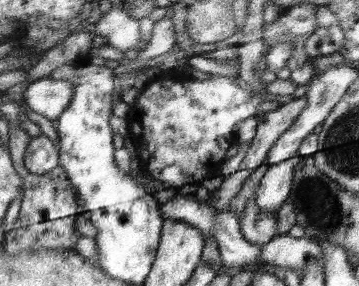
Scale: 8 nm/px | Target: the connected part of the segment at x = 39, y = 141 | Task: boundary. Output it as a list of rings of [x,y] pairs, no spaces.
[[[44,134],[29,139],[23,153],[23,165],[31,174],[42,176],[59,167],[60,149]]]

